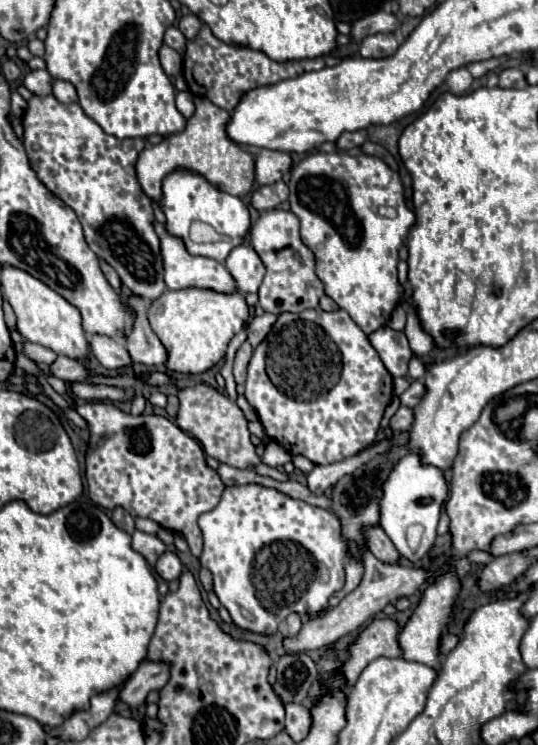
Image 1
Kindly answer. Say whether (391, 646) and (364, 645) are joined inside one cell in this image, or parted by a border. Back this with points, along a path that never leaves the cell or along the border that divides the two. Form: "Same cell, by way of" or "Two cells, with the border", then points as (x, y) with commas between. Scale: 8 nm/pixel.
Same cell, by way of (377, 642)

